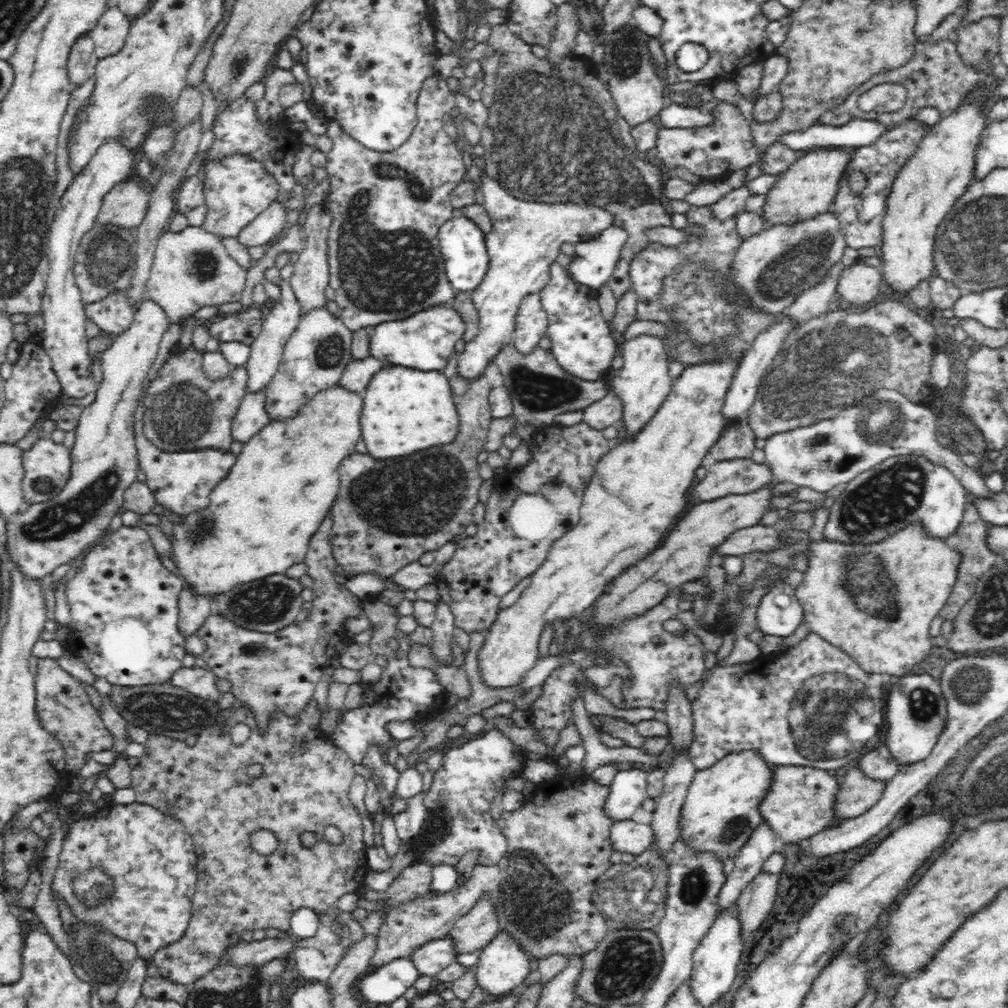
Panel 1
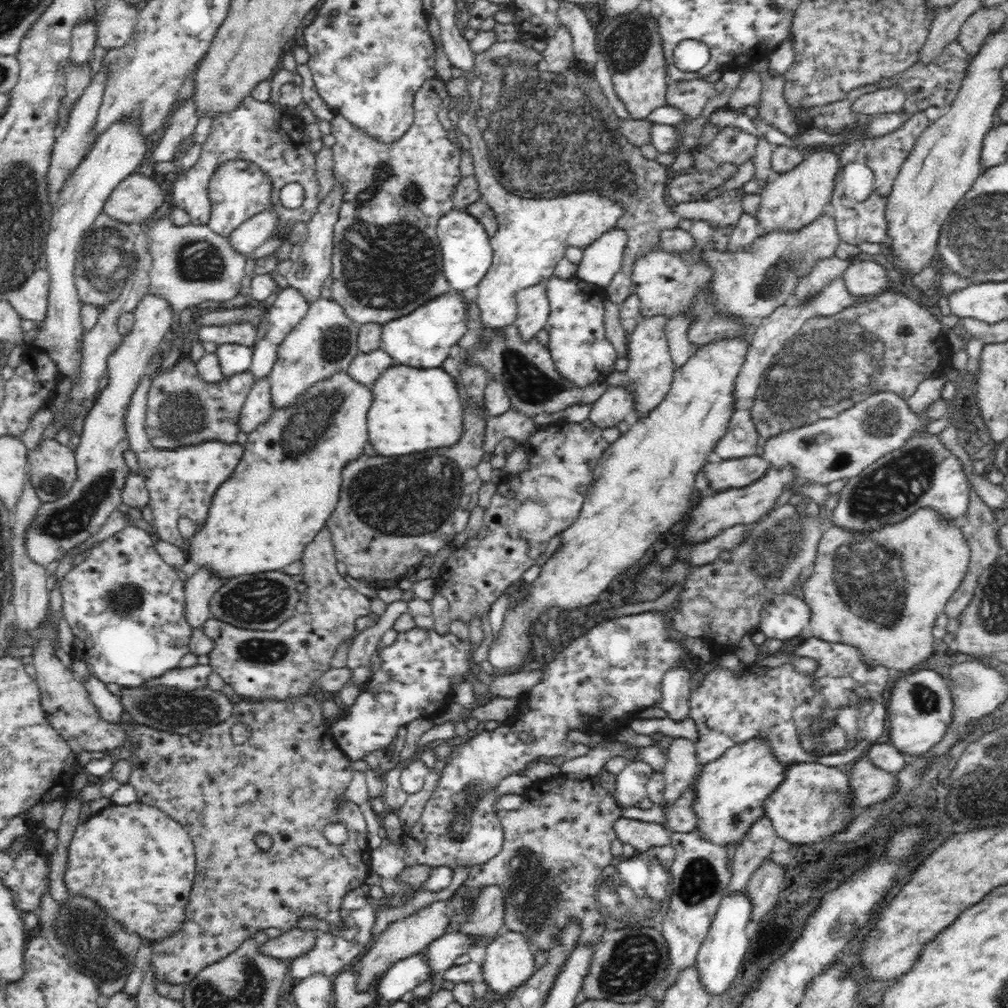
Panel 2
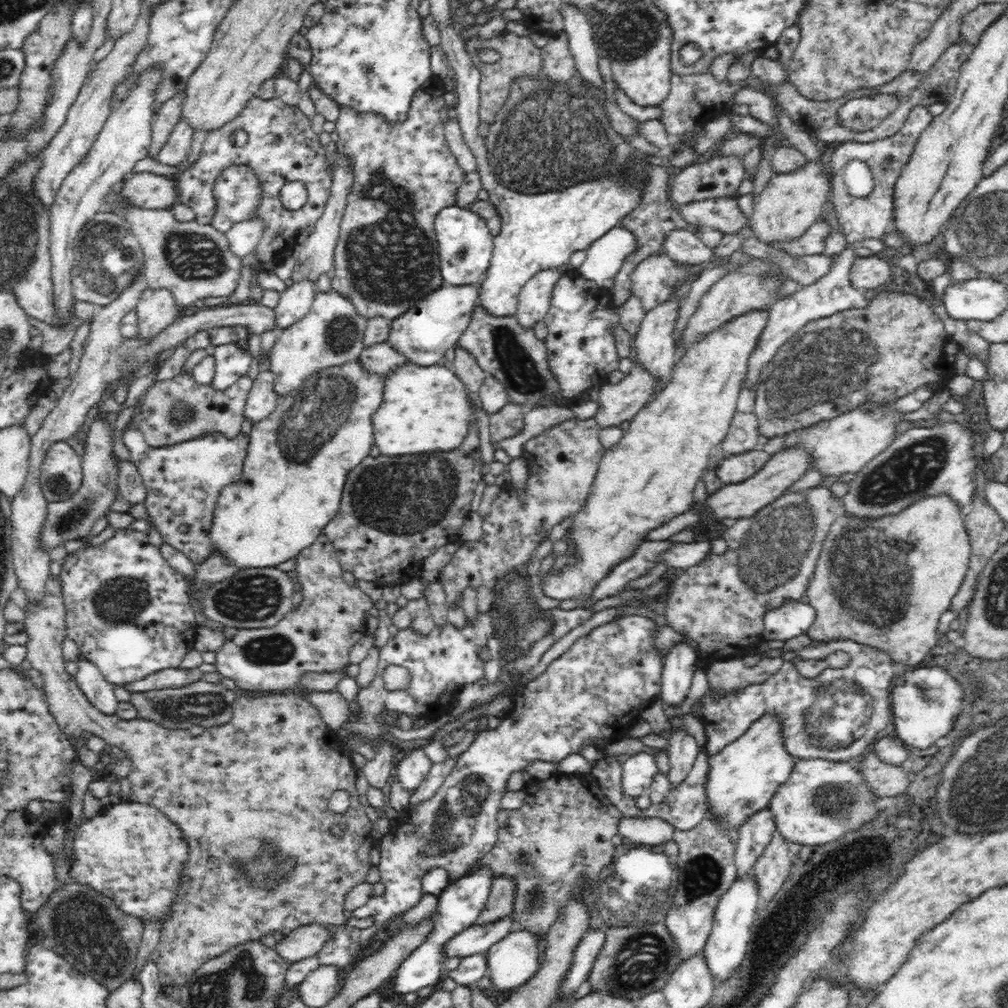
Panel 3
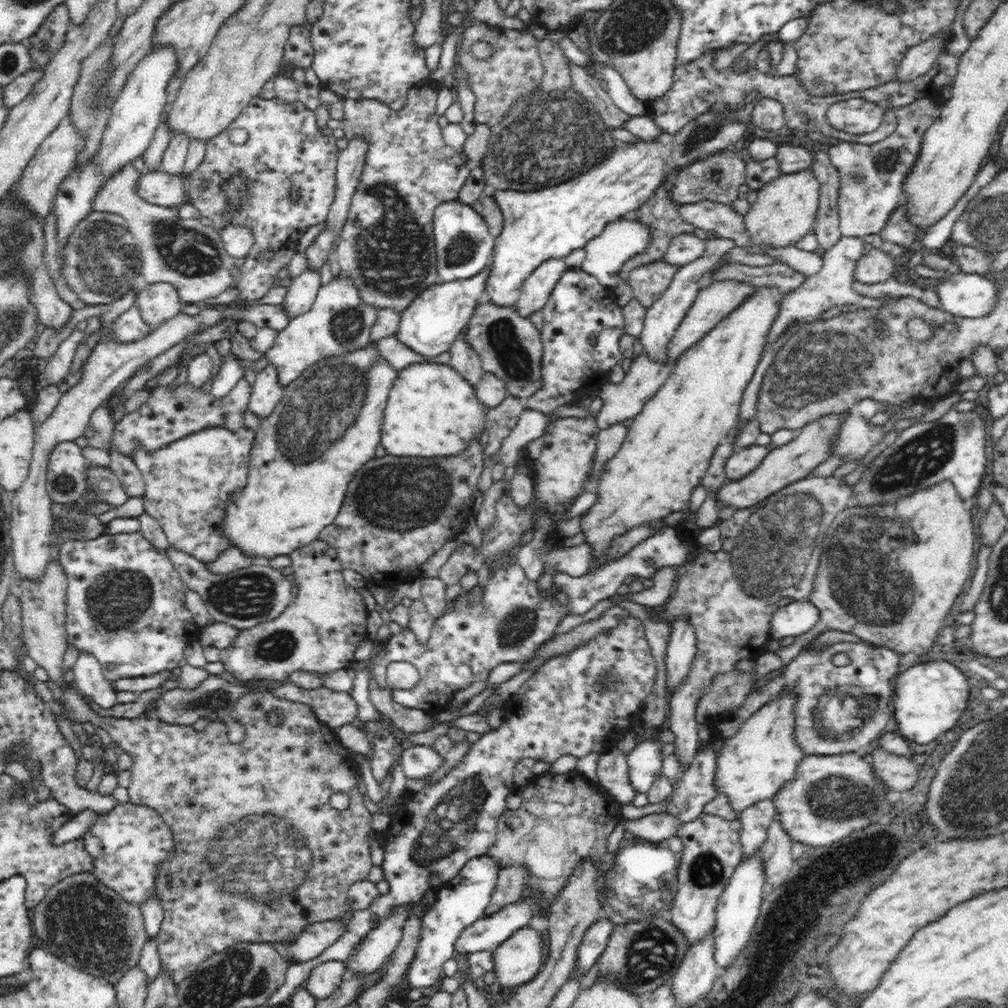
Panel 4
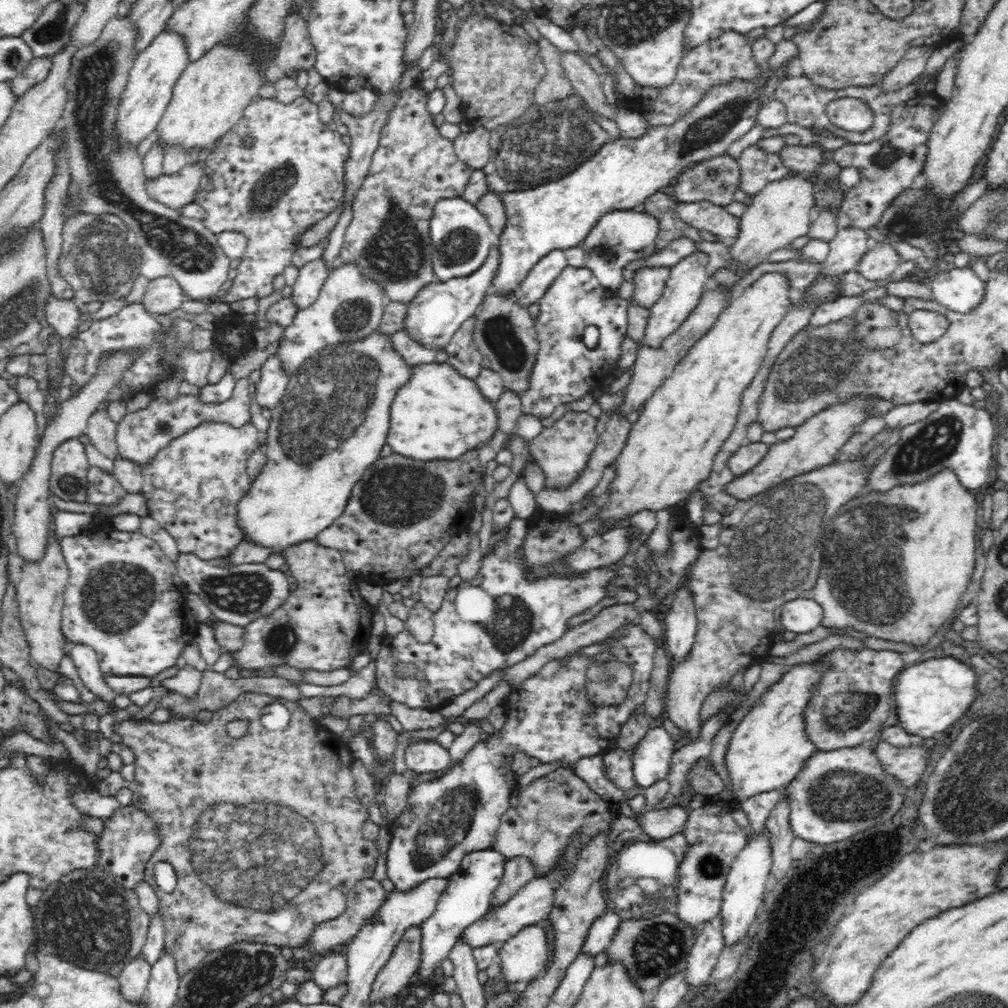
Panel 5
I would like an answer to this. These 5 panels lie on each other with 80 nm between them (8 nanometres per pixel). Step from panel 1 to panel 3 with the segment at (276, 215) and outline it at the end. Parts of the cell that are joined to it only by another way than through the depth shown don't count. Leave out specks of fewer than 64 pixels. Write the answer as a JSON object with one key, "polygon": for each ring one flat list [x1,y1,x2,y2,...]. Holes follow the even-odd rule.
{"polygon":[[259,216,244,221,237,222,232,228,225,232,228,239,228,248,236,256,246,256,258,246,263,236,265,224,262,223]]}

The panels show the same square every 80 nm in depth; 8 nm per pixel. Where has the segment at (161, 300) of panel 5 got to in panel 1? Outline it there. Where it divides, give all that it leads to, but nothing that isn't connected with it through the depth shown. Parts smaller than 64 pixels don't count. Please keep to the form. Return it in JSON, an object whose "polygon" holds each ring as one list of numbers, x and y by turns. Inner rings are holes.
{"polygon":[[146,299,146,302,141,302,142,306,138,308,138,312,134,314,134,320,132,326,125,330,120,335,114,337,110,346,100,354,101,363,97,367,98,386,96,390,95,399,88,405,82,407,82,412,78,421,78,426,75,428,75,442,70,450,70,476,64,484,65,488,60,492,51,502,47,503,32,503,27,504,23,510,18,512,18,518,16,522,7,521,7,540,6,544,10,546,10,560,12,560,14,567,19,568,19,572,26,577,26,579,32,579,32,581,48,580,52,573,56,572,56,569,62,565,67,565,70,562,79,563,79,557,83,556,83,551,101,536,103,531,110,525,113,518,123,510,124,493,130,485,136,481,138,476,139,460,138,460,138,447,136,446,136,417,135,412,140,402,140,393,144,387,144,379,150,371,156,356,158,356,158,348,160,348,160,340,164,336,164,332,168,330,168,326,171,324,171,320,166,316,164,309,156,303,156,301]]}

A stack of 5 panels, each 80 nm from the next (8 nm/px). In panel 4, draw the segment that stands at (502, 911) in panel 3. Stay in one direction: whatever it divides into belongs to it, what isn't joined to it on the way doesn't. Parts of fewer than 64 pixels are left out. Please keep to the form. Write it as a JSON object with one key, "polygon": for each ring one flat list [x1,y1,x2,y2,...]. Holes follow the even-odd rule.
{"polygon":[[509,866,498,871,496,886,490,898,490,904,484,912,484,916,489,917,495,912,501,911,505,906,510,906,518,902,522,897,522,890,526,886,528,873,526,867]]}

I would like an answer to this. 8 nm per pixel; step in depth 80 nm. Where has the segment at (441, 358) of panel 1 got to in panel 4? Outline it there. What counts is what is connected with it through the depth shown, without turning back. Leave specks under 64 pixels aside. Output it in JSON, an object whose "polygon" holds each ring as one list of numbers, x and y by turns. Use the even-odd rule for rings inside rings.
{"polygon":[[490,264,481,273,466,280,455,280,447,283,438,283,429,286,426,292,422,292,408,308,400,313,398,320,398,330,394,337,398,342,414,351,414,353,424,357,424,362,434,362,439,354,446,352,457,339,457,336,465,330,465,327,472,318,476,307,485,300,486,279,490,276]]}

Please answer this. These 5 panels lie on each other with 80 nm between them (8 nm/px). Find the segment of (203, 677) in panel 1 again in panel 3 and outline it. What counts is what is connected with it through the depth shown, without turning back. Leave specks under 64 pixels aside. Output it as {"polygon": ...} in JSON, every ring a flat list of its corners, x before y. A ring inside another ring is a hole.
{"polygon":[[200,664,192,669,170,668,155,672,146,679,125,684,128,691,148,692,167,688,184,688,201,680,203,674,217,672,214,664]]}

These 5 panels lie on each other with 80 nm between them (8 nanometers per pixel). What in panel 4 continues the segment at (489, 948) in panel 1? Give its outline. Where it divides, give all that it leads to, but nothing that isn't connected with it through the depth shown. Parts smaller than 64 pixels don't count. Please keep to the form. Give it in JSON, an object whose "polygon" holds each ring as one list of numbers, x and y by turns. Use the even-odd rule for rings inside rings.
{"polygon":[[524,927,492,950,492,964,502,988,520,987,533,980,542,969,544,948,540,931]]}

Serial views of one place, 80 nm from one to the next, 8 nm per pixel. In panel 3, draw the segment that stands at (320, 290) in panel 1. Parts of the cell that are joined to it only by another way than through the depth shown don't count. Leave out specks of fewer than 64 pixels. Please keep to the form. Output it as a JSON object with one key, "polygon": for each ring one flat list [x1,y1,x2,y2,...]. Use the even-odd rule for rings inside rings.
{"polygon":[[337,153,335,164,337,164,337,166,334,170,334,180,332,180,332,186,330,188,330,198,326,200,326,204,324,204,324,208,322,208,322,216,312,224,312,230,304,241,304,245,297,249,295,270,293,270,290,275,290,280,294,283,310,281,312,287,316,287,318,278,320,278,322,274,326,274,326,272,332,268,340,232,340,222,342,222,342,214,344,214,347,199,354,182,349,162,347,162,345,156]]}

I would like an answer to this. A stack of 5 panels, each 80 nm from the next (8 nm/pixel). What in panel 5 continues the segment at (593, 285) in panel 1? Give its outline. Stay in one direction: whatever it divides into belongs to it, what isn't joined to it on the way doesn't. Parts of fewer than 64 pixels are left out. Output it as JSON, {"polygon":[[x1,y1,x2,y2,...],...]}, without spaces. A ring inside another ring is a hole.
{"polygon":[[642,208,610,211,594,224,580,246,584,250,586,268,603,286,611,286,620,293,625,285,623,269,633,260,641,260,654,253,657,234,656,217,648,215]]}

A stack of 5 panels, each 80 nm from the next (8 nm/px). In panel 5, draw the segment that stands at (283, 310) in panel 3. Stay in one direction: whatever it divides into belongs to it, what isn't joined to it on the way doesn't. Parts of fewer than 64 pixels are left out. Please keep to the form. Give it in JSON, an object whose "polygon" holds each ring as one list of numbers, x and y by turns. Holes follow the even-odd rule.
{"polygon":[[321,258,307,263,299,270,296,282,291,286,292,297,290,298,298,311,314,304,327,276,328,270]]}

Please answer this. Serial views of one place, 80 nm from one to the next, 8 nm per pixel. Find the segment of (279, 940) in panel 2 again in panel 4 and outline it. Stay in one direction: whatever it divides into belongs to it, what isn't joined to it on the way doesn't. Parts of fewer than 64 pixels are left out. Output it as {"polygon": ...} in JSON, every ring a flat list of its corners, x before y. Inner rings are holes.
{"polygon":[[322,921,316,924,310,924,309,927,304,928,304,930,296,936,296,940,292,940,292,942,286,946,287,956,292,962,303,963,312,960,316,958,316,956,320,956,328,946,334,944,340,934,344,934,344,923,342,921]]}

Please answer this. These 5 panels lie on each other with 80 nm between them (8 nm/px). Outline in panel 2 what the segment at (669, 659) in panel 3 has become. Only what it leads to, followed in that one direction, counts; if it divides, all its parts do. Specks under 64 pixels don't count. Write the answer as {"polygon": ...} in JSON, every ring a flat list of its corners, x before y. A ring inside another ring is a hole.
{"polygon":[[676,667,670,669,662,679,662,700,660,707,674,721,683,721,690,717,689,696,693,689,688,669]]}

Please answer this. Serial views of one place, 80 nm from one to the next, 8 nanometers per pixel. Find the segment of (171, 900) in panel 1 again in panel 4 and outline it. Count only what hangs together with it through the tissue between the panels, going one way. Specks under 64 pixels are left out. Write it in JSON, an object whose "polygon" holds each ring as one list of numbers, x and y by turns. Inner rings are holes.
{"polygon":[[133,800,126,803,118,803,108,814,98,815,95,822,88,830,82,833,78,840,84,841,85,851,93,857,92,872,97,881,110,887,114,893,122,899,141,906,150,899,158,899,155,878,157,868,166,861,175,848,175,838,169,827,163,822,163,818,153,808,134,804]]}

